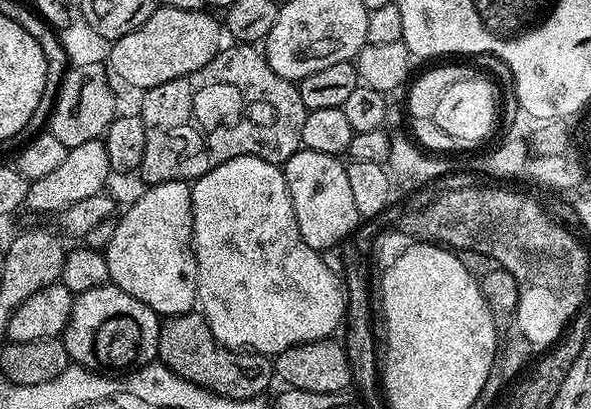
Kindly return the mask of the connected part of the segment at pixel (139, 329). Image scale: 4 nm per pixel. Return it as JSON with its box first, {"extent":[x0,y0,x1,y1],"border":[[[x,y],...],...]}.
{"extent":[63,284,160,376],"border":[[[106,284],[74,297],[63,341],[76,365],[97,370],[100,374],[124,376],[157,358],[160,331],[159,315],[147,308],[147,304],[115,285]]]}

